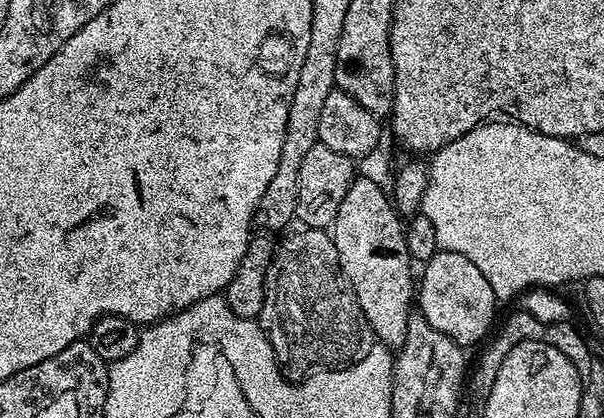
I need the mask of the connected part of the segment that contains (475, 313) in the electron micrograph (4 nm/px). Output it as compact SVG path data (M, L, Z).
M439 251L432 260L425 262L423 269L426 270L420 273L420 284L416 289L416 305L428 319L428 323L432 323L436 331L444 331L444 335L448 335L448 339L452 339L457 345L469 347L477 341L485 342L486 332L494 321L496 298L492 287L488 287L488 279L484 279L484 275L476 268L476 263L472 263L472 259L464 259L464 255Z

